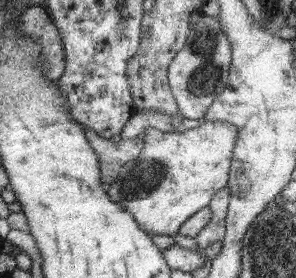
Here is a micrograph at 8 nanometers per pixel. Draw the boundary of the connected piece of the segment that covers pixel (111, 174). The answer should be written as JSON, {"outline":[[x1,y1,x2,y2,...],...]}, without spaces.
{"outline":[[86,127,83,128,86,130,92,148,99,153,105,183,114,182,118,178,122,167,142,152,144,146,142,136,134,139,104,139,96,132,90,131]]}

